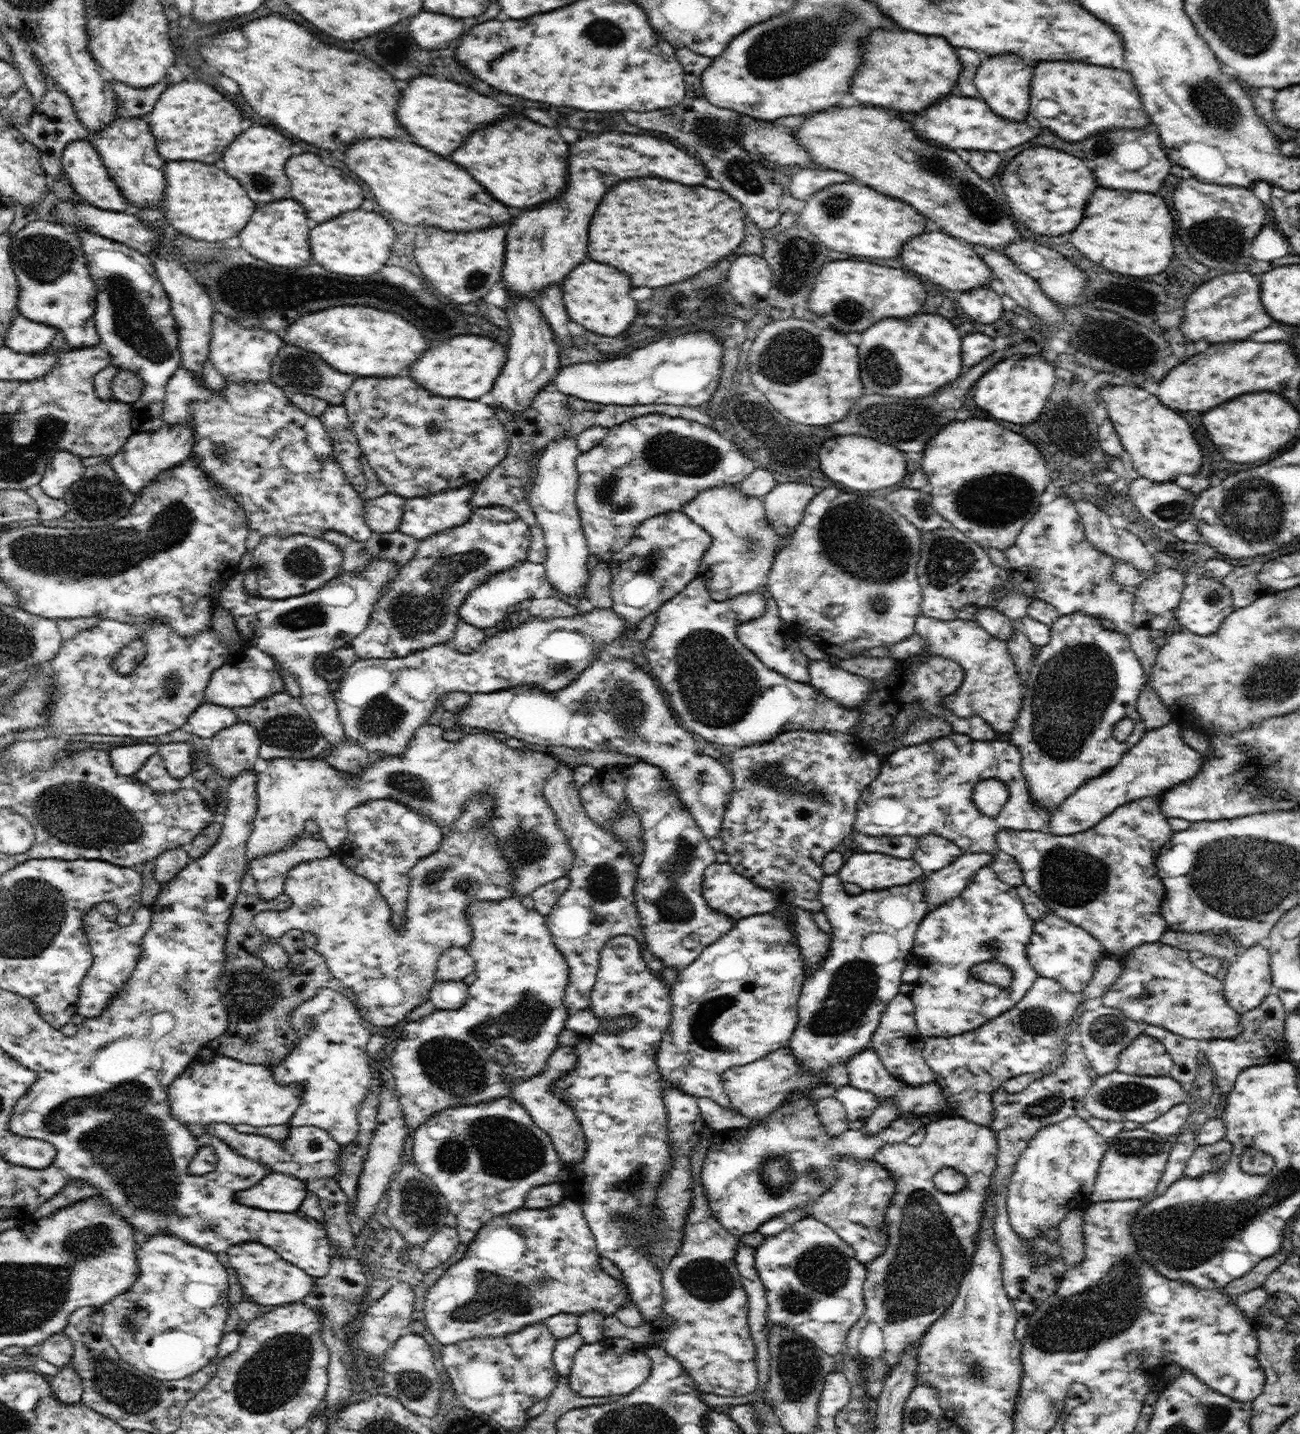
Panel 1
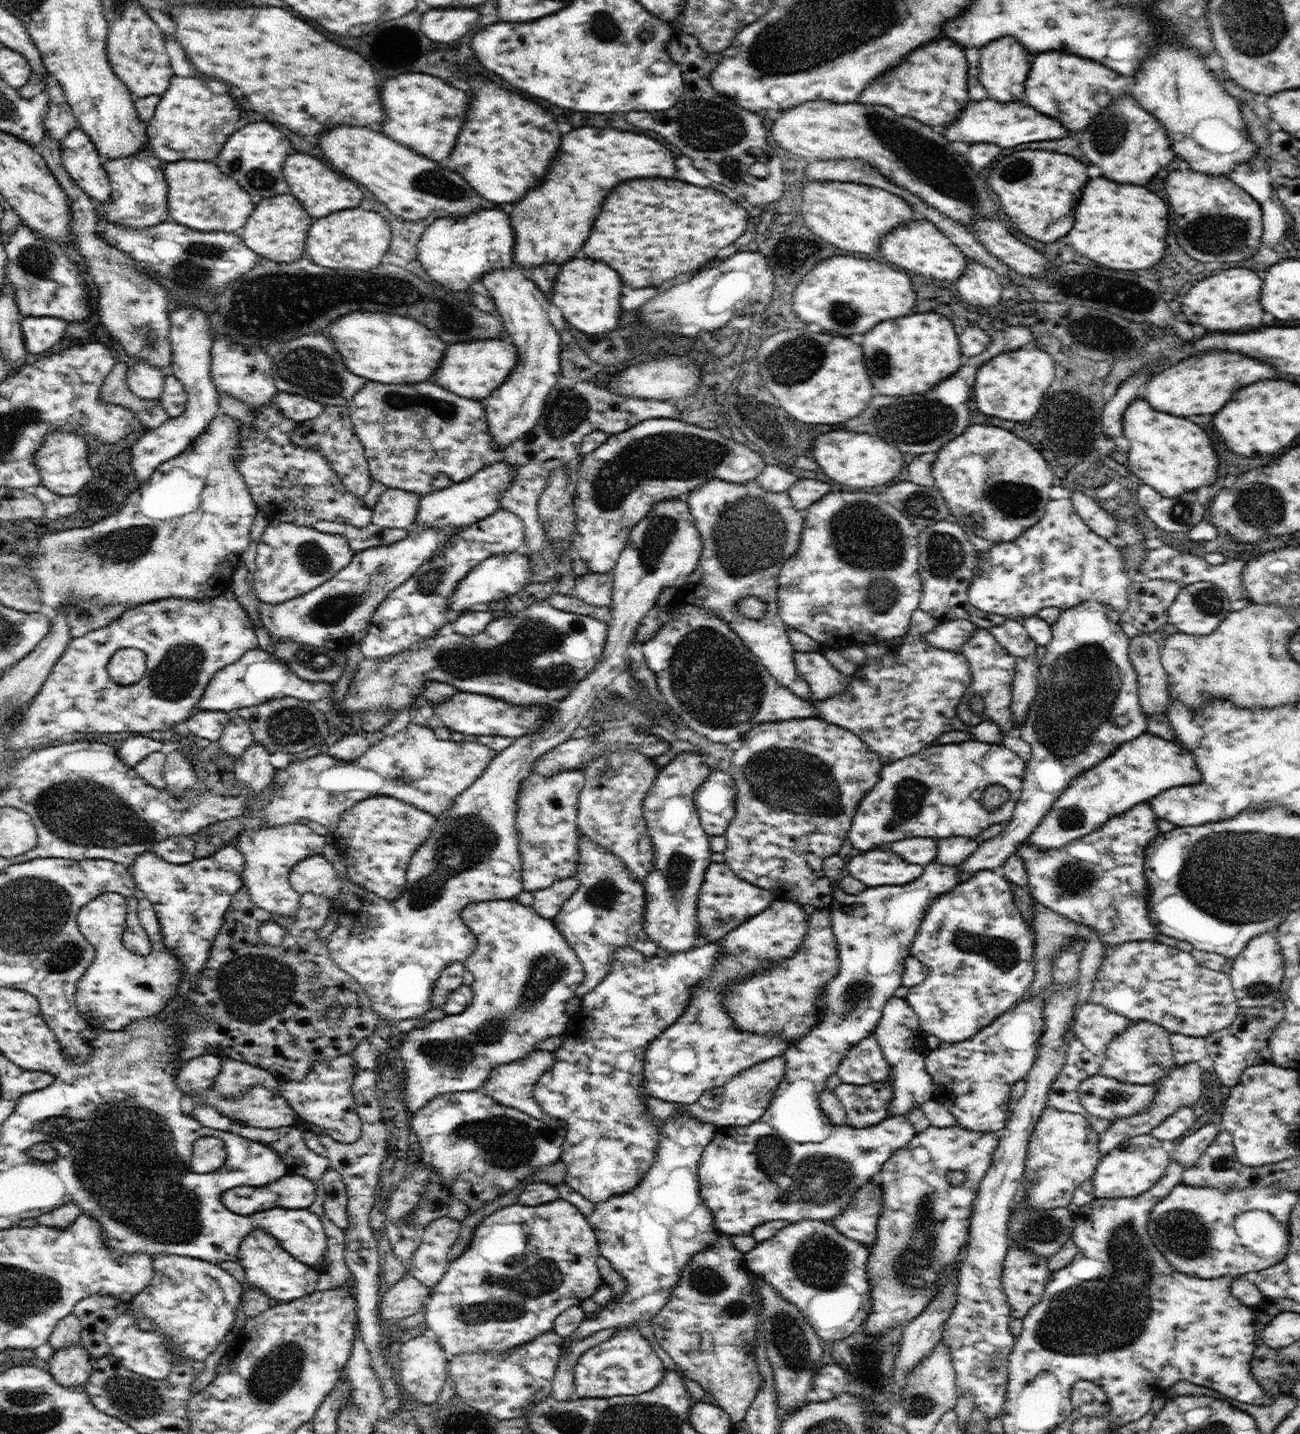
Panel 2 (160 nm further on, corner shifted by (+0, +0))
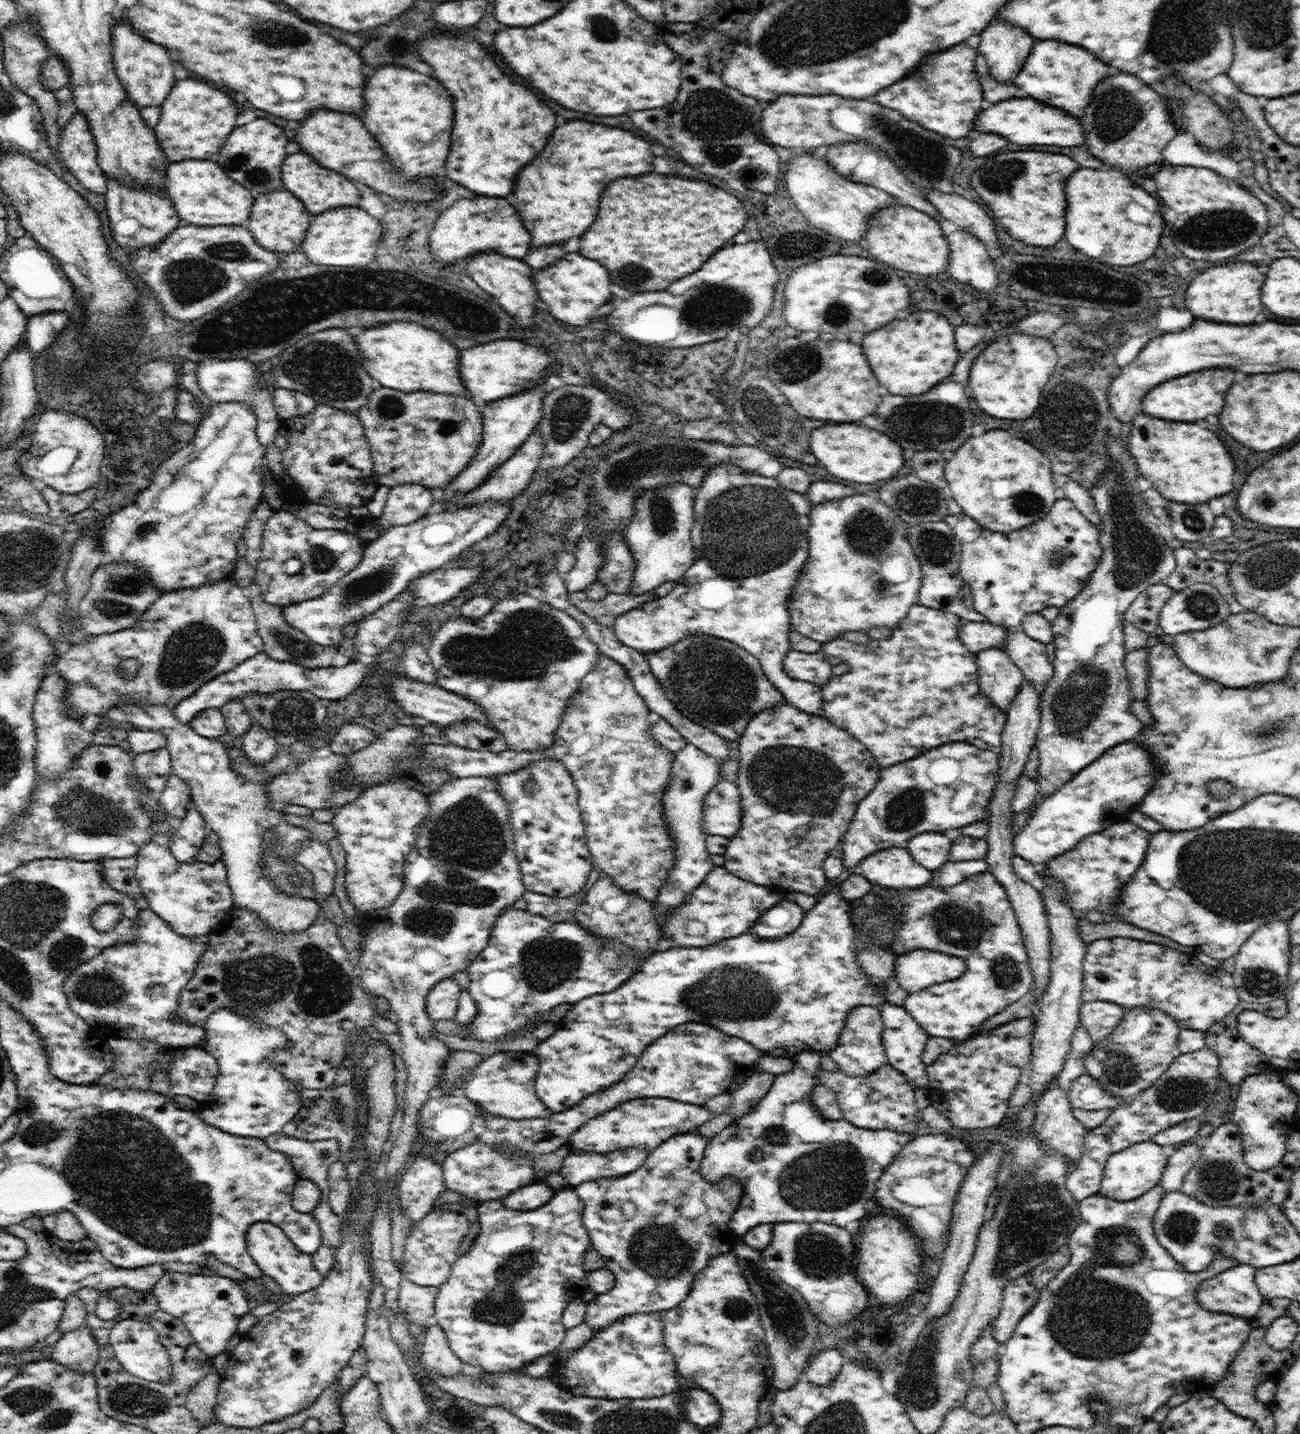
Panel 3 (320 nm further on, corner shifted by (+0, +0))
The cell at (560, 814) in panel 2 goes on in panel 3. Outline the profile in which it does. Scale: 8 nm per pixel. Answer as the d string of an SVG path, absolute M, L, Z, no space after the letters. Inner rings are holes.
M554 758L537 760L530 763L530 766L495 775L495 784L506 799L509 808L516 858L520 863L526 891L530 890L554 898L570 898L581 892L594 864L586 842L586 835L584 835L585 826L576 799L575 784L566 766Z

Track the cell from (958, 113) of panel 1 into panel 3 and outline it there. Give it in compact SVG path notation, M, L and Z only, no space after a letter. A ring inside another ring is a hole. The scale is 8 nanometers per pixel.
M1012 98L1012 100L1004 100L998 102L990 108L984 108L982 114L978 114L978 122L974 126L980 132L994 132L994 134L1002 134L1004 138L1008 138L1014 144L1022 144L1022 146L1080 146L1086 140L1086 134L1082 130L1082 124L1078 118L1072 118L1072 114L1048 106L1044 102L1038 102L1034 98Z

